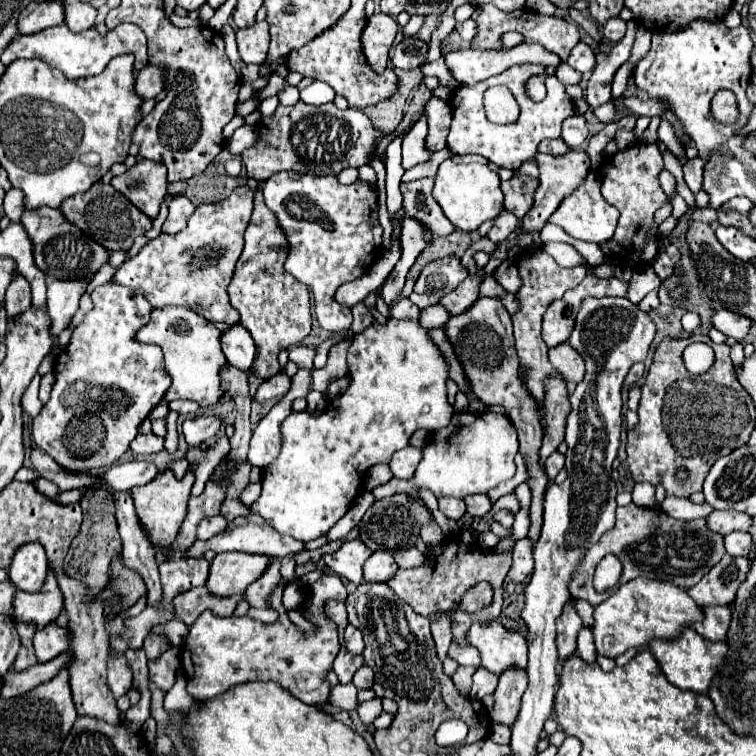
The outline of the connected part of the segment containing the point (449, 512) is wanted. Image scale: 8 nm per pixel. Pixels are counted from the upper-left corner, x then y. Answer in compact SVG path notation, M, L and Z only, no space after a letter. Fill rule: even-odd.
M442 496L442 498L438 498L438 506L440 506L440 510L442 510L448 518L452 518L452 520L460 520L460 518L464 516L464 512L466 512L464 500L460 500L460 498Z

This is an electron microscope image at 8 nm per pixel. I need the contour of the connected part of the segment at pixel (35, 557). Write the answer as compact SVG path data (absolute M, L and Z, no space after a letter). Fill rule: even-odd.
M28 542L20 546L8 568L8 580L24 592L36 592L44 584L48 574L48 558L40 542Z

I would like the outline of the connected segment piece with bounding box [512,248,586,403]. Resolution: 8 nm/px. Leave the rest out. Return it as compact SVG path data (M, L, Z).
M542 248L536 250L534 254L526 254L524 258L518 260L518 270L522 276L522 288L518 292L520 296L520 310L512 316L512 324L514 324L514 338L516 338L516 352L520 356L520 362L526 366L526 382L528 382L528 390L536 396L540 403L544 399L544 390L542 390L542 382L554 372L550 360L548 360L548 346L538 340L540 336L540 324L542 324L542 316L544 310L558 298L564 296L564 292L576 288L586 274L586 266L574 266L574 268L562 268L556 264L556 260L552 256L548 256Z

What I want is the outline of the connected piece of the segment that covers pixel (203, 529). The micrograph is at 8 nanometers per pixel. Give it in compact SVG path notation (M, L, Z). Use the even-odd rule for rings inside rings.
M224 516L204 518L204 520L198 524L198 538L200 538L200 540L208 540L208 538L220 534L226 526L228 526L228 522L226 522Z

